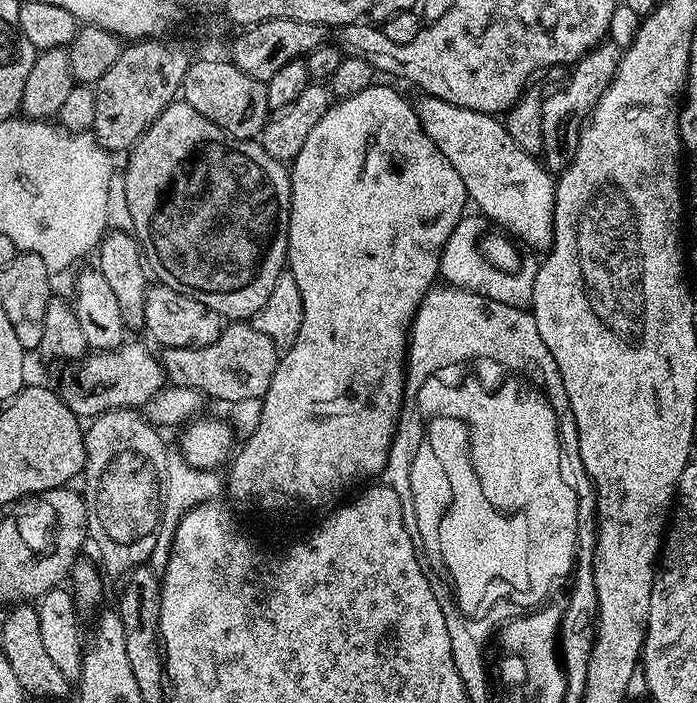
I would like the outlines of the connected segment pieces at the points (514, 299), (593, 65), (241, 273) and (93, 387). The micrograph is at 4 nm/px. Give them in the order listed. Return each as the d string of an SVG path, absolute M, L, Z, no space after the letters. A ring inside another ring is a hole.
M465 214L454 226L450 238L440 255L440 276L445 285L470 290L474 294L482 294L494 302L506 302L506 306L527 309L534 294L534 278L536 277L537 261L521 259L519 268L507 272L495 268L482 251L482 237L486 229L485 217L479 214Z
M611 42L597 44L581 60L571 65L569 72L572 73L569 74L568 81L557 92L545 95L541 99L542 114L538 144L541 149L544 147L542 160L549 172L559 174L568 165L570 153L578 142L580 131L584 129L584 122L594 110L598 98L602 98L608 83L614 78L621 55L622 50L617 44Z
M182 98L172 101L166 110L132 145L127 153L128 165L122 171L126 182L126 199L130 206L130 217L133 219L132 230L142 249L142 255L150 269L151 275L159 283L170 286L170 290L178 290L178 294L186 294L190 298L198 298L210 310L214 310L228 322L248 322L266 306L270 293L274 290L274 281L280 272L285 271L288 258L288 219L290 218L290 182L292 174L287 163L270 156L263 145L256 140L235 140L227 136L214 122L202 118L194 106L187 104Z
M125 342L109 352L93 351L65 368L68 369L60 376L58 391L66 406L81 418L95 418L115 408L143 409L166 384L157 353L144 344Z

